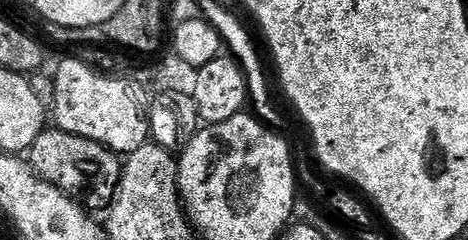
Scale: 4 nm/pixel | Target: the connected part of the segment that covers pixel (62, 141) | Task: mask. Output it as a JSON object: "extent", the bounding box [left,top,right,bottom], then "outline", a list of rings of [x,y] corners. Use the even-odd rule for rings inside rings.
{"extent":[28,128,123,211],"outline":[[[46,128],[30,146],[28,161],[34,173],[48,184],[60,188],[60,192],[79,202],[87,211],[105,211],[118,194],[123,159],[96,140],[88,140],[57,128]]]}

